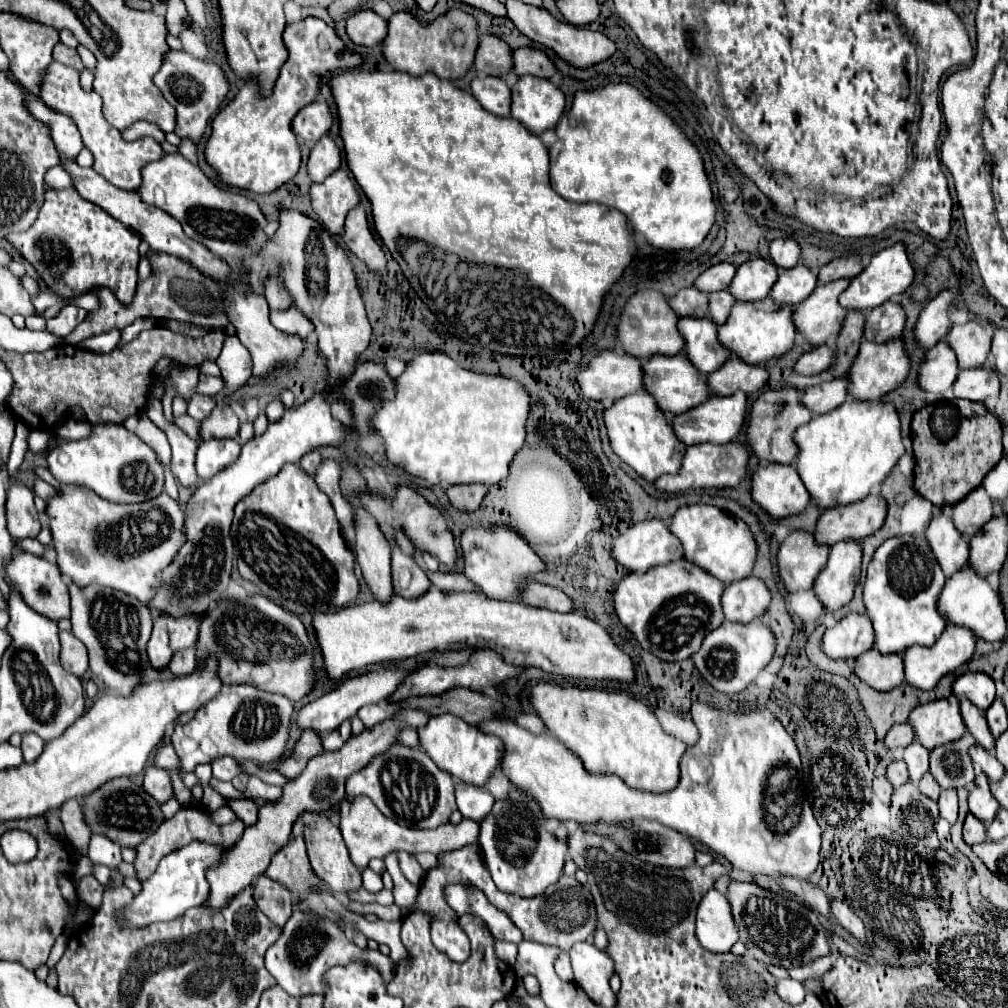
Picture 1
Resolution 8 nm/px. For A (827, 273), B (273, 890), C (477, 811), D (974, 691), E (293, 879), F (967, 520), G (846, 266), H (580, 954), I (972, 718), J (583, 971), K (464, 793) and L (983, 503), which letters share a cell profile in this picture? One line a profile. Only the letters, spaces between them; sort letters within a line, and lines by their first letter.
A G
B
C K
D
E
F L
H J
I

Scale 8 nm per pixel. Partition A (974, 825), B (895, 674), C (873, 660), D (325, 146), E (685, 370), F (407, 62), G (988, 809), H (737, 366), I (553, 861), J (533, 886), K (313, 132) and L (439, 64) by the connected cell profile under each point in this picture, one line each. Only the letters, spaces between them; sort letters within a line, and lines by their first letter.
A
B C
D
E
F L
G
H
I J
K

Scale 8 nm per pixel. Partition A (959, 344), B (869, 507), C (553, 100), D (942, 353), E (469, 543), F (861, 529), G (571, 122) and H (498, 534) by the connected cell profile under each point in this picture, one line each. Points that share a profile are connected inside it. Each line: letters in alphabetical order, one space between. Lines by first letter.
A
B F
C
D
E H
G

